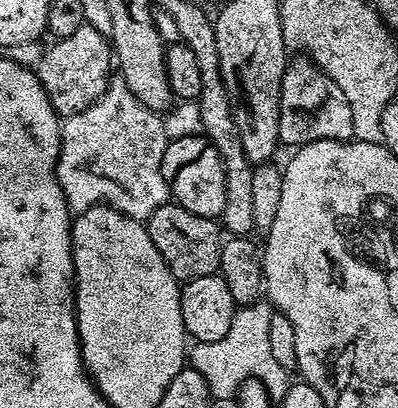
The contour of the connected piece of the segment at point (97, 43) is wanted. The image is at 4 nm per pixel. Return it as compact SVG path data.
M86 23L78 26L70 38L56 40L53 45L43 53L34 71L56 115L67 118L89 108L107 90L108 75L114 72L114 53L109 37L98 34L94 26Z

